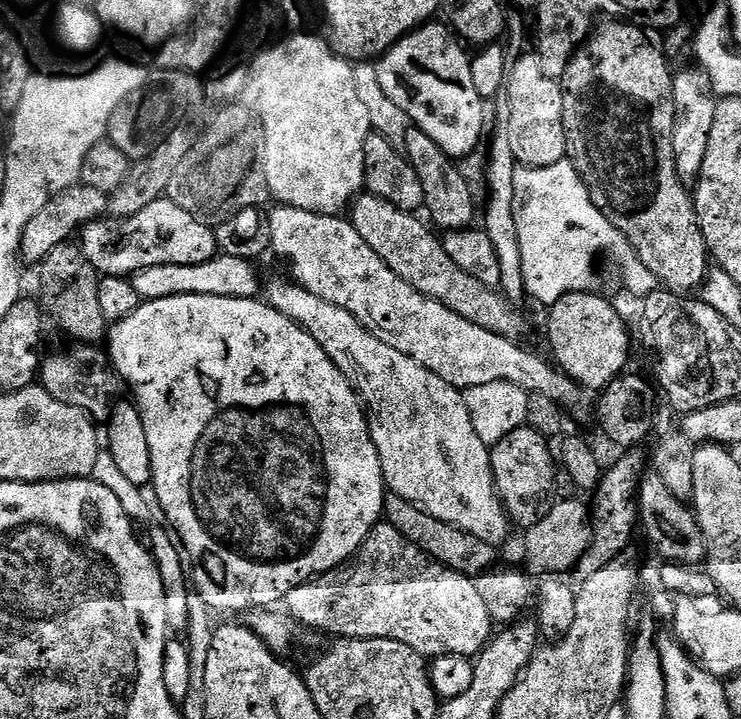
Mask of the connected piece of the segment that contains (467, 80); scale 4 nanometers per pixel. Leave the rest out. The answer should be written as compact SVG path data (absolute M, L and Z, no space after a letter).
M429 22L402 37L379 57L375 67L386 97L405 111L415 127L458 158L466 155L480 140L486 100L474 86L472 61L469 54L464 53L465 45L447 27L444 29L436 23Z

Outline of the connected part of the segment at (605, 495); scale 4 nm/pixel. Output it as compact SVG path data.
M628 450L612 469L605 471L600 478L600 484L596 487L590 503L590 531L592 540L588 543L588 549L582 553L578 561L578 571L581 577L587 578L598 574L606 565L621 555L620 552L632 540L632 535L638 532L640 511L637 508L637 492L640 489L641 480L646 475L644 468L644 456L640 450Z

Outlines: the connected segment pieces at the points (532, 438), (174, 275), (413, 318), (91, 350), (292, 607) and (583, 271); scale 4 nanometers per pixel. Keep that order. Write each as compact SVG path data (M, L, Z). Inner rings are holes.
M522 427L514 430L514 434L506 434L502 442L491 445L492 453L492 477L496 483L496 493L500 495L500 502L504 505L504 511L508 513L509 521L516 524L521 530L533 528L552 509L554 497L552 491L556 488L556 472L558 476L558 464L554 459L554 452L548 449L549 441L542 434L538 434L533 428Z
M217 254L201 265L162 265L144 269L131 277L134 290L138 290L141 301L170 298L178 294L210 294L211 296L255 297L262 284L256 281L253 261Z
M276 206L268 212L268 221L271 251L288 263L295 283L334 306L342 306L342 310L354 314L356 321L374 334L374 338L414 358L414 362L426 366L426 370L438 374L438 378L461 390L509 380L514 386L522 386L526 393L554 398L565 410L579 406L580 385L555 363L527 352L515 339L466 322L466 318L454 314L454 310L442 306L442 302L434 302L414 290L414 286L402 282L402 278L362 242L362 234L354 230L351 219Z
M75 345L70 350L64 350L48 357L43 366L40 366L40 384L52 398L68 406L82 409L96 422L101 422L100 420L104 422L109 419L116 402L114 396L119 394L120 388L122 389L122 381L113 372L108 354L95 345Z
M381 522L364 539L364 545L356 551L355 557L331 572L307 580L302 586L290 590L286 601L286 611L297 625L317 628L329 632L332 638L346 640L373 640L386 638L394 642L405 642L406 636L400 633L400 608L412 615L412 637L407 641L410 650L426 658L437 656L475 657L483 652L494 635L494 623L490 611L478 594L475 579L455 572L432 559L404 536L403 531L392 524ZM400 588L412 588L400 596Z
M566 158L544 168L516 166L514 218L526 294L543 306L551 306L568 293L591 291L596 286L596 260L601 253L610 254L619 264L625 288L638 300L659 287L659 281L637 258L625 235L594 206L581 175Z

